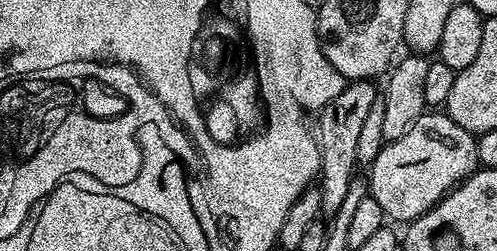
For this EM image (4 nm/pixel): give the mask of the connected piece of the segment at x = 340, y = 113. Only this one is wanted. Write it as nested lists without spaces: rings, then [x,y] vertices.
[[[372,80],[349,81],[344,90],[338,92],[338,96],[334,96],[334,100],[330,100],[324,105],[323,110],[319,111],[320,172],[318,175],[318,189],[322,196],[322,211],[325,215],[334,215],[338,212],[338,208],[342,208],[342,200],[346,200],[346,192],[350,192],[350,184],[353,178],[357,177],[358,135],[362,133],[362,123],[366,120],[366,116],[370,116],[370,108],[374,105],[376,97],[378,97],[378,86],[376,85],[377,83]]]

